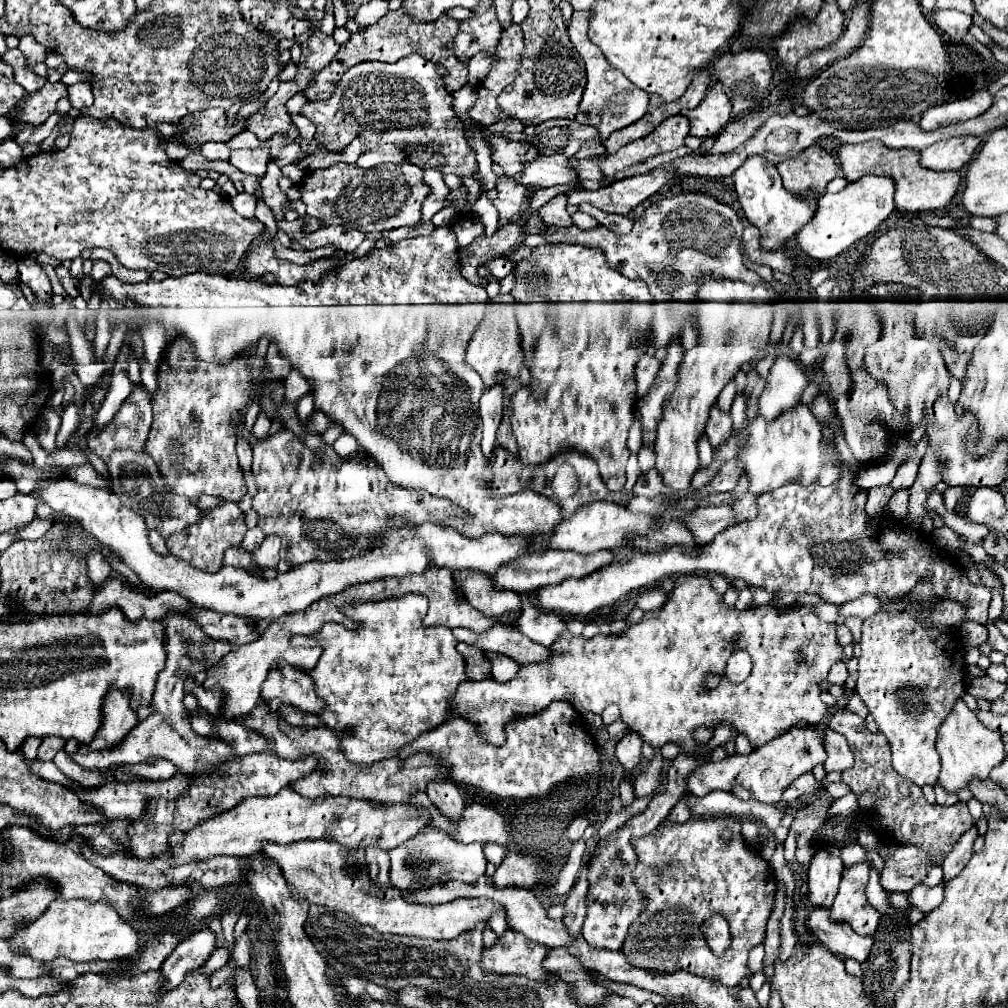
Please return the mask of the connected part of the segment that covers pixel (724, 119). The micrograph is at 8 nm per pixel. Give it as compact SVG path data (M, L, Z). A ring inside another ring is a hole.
M717 83L709 91L709 95L699 103L699 107L687 111L685 115L691 121L691 135L703 139L717 137L731 121L731 99Z

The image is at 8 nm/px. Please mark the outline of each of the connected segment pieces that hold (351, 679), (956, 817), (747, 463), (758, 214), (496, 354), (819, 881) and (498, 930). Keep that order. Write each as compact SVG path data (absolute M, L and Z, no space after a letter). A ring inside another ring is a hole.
M409 593L399 599L357 603L345 613L353 619L361 619L363 627L346 629L339 623L327 623L321 627L321 631L313 635L299 635L291 643L303 647L323 647L315 669L309 673L315 681L319 697L323 697L327 703L327 709L323 709L319 717L329 729L341 735L341 747L347 761L371 765L395 757L401 747L411 743L421 733L439 727L451 717L451 699L457 693L457 685L467 681L465 659L455 649L457 639L453 637L451 629L425 627L419 623L427 613L427 597L423 595Z
M849 709L835 711L835 715L829 719L829 729L845 735L845 739L849 741L851 751L855 755L855 765L853 765L853 769L847 769L843 773L843 781L855 793L873 791L879 797L883 797L883 801L879 801L879 805L877 805L879 821L875 821L875 829L895 841L907 839L905 843L909 843L909 839L911 839L911 845L919 845L927 853L933 853L935 863L941 865L943 857L951 851L953 843L965 831L969 831L973 827L973 817L971 817L967 805L961 801L951 807L929 805L927 799L923 797L922 788L907 781L905 777L901 777L891 767L891 751L889 751L889 745L887 745L887 739L883 737L883 733L871 733L865 725L865 719L859 717L857 713L851 713ZM913 839L915 839L915 843L913 843Z
M797 405L773 421L757 415L751 423L749 439L745 441L745 451L739 455L739 463L751 479L749 491L757 495L789 483L811 485L817 481L819 485L829 485L835 483L841 475L839 451L835 445L823 439L821 423L807 405Z
M749 157L735 173L733 173L735 191L741 203L741 209L745 213L745 219L753 223L761 231L761 249L775 251L781 245L785 245L795 233L801 231L803 225L807 225L813 219L815 203L811 199L801 199L785 191L781 177L773 163L769 163L765 157Z
M511 293L507 295L497 295L495 299L497 303L491 303L481 319L481 323L477 325L469 347L467 347L467 363L483 377L485 387L493 385L499 377L497 373L503 373L503 379L507 377L519 377L519 369L523 365L523 347L521 347L521 335L519 335L519 325L517 325L517 315L513 311L513 305L507 303L515 303L515 299L511 297Z
M837 851L833 853L815 853L807 875L809 875L809 901L813 905L823 905L831 907L833 899L837 895L841 871L843 871L843 861Z
M497 911L489 918L489 926L497 937L502 937L507 930L505 911Z

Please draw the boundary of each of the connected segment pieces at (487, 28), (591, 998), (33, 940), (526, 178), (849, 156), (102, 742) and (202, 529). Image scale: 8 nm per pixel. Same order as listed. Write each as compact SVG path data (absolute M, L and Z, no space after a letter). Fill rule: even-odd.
M483 3L479 9L473 9L473 13L477 15L461 21L461 29L453 43L455 55L463 61L469 61L477 51L495 51L503 31L493 3Z
M551 949L543 967L557 971L561 981L575 985L575 1001L579 1001L579 1005L603 1005L611 995L607 985L597 981L597 973L583 967L567 949Z
M73 899L53 901L45 913L21 927L15 933L15 939L11 939L15 949L29 949L29 953L35 959L55 959L55 957L67 957L71 961L111 961L111 959L129 959L139 951L139 933L127 925L121 915L117 913L115 903L107 899L89 901L89 899Z
M563 153L555 155L539 155L527 169L521 173L519 181L523 185L531 185L535 189L539 187L553 187L553 185L569 185L569 187L579 187L579 173L577 169L569 163L569 157Z
M865 141L859 145L839 145L835 149L841 171L847 181L859 181L865 175L887 175L895 181L895 209L901 213L937 211L943 209L955 195L961 175L957 171L927 171L919 165L919 151L889 149L881 141Z
M111 693L103 713L107 713L107 721L103 723L103 729L99 729L99 737L89 743L89 751L113 749L137 725L137 713L129 709L127 693Z
M223 501L221 507L217 509L209 509L201 513L201 521L195 525L189 525L187 529L183 529L181 533L175 533L167 539L167 547L169 553L173 553L175 557L181 557L185 561L189 561L193 567L215 573L221 567L221 559L223 559L223 551L231 545L239 545L245 537L247 525L245 525L245 513L239 509L239 503L235 501Z

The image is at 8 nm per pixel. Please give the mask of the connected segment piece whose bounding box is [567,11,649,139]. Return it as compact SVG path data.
M573 11L569 25L567 25L571 43L575 45L581 59L585 61L585 71L587 71L587 85L585 85L585 93L583 93L579 113L575 119L579 123L597 127L599 139L605 139L615 129L621 129L621 127L627 127L629 123L639 121L649 109L649 95L641 91L639 87L635 87L619 69L613 69L611 63L607 63L607 57L603 57L601 49L589 41L587 37L589 17L591 17L591 11Z

